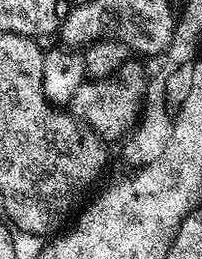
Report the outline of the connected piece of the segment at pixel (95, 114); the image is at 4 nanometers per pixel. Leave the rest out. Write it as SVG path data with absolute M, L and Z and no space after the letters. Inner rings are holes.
M135 58L127 60L121 70L105 80L88 79L79 87L77 94L73 94L69 105L70 115L83 127L97 133L104 142L122 141L139 123L143 101L147 98L149 72L147 76L146 70L138 62Z

